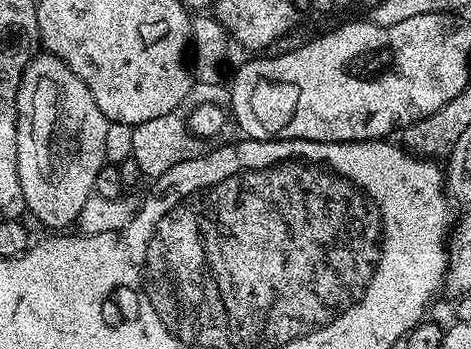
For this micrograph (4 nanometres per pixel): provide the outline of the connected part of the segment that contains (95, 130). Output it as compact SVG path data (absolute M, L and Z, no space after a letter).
M48 53L34 54L19 85L17 94L17 168L23 189L25 210L49 229L69 229L81 218L83 205L95 194L93 186L99 169L106 166L105 142L109 120L95 105L91 89L59 57Z

